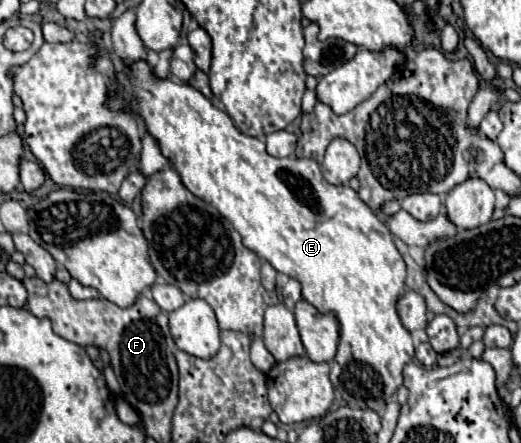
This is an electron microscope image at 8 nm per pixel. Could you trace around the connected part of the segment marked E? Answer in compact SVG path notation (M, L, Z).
M136 78L134 82L138 88L132 88L132 92L138 98L140 116L148 132L160 142L162 154L170 158L182 176L184 186L194 196L210 202L240 232L248 250L268 260L280 274L296 278L302 286L302 298L318 312L336 316L340 342L330 362L332 386L350 408L382 414L386 400L394 398L404 382L404 366L416 358L412 336L400 322L396 310L398 300L406 292L406 264L394 246L394 236L388 226L376 218L350 186L328 184L316 160L270 156L264 140L238 132L230 116L216 108L216 104L204 98L196 88L156 78Z

